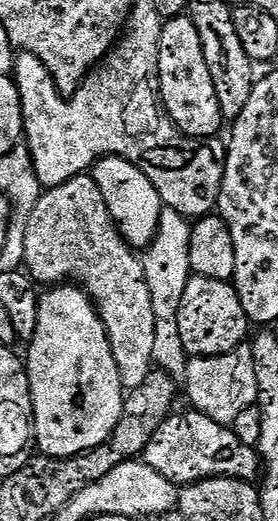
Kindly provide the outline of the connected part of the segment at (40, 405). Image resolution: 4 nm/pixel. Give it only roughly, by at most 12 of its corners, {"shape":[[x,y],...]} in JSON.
{"shape":[[84,292],[39,297],[26,355],[34,444],[66,459],[126,415]]}

